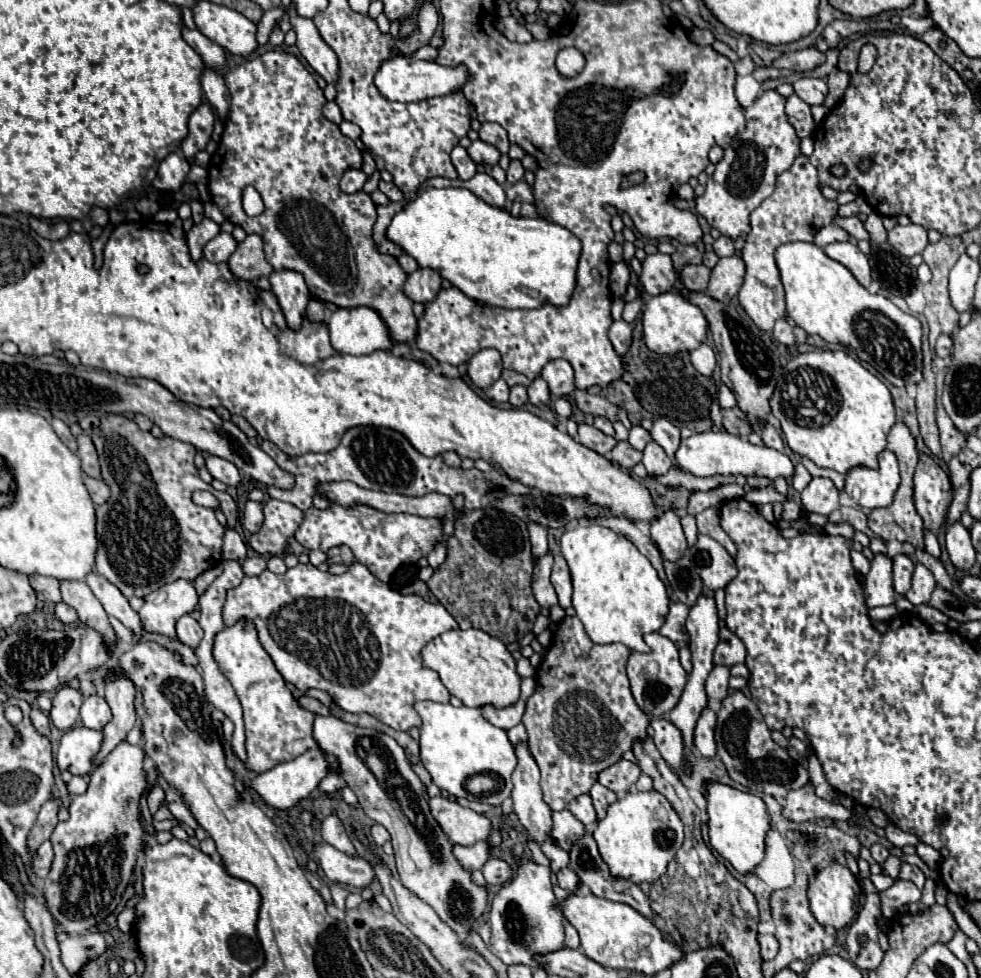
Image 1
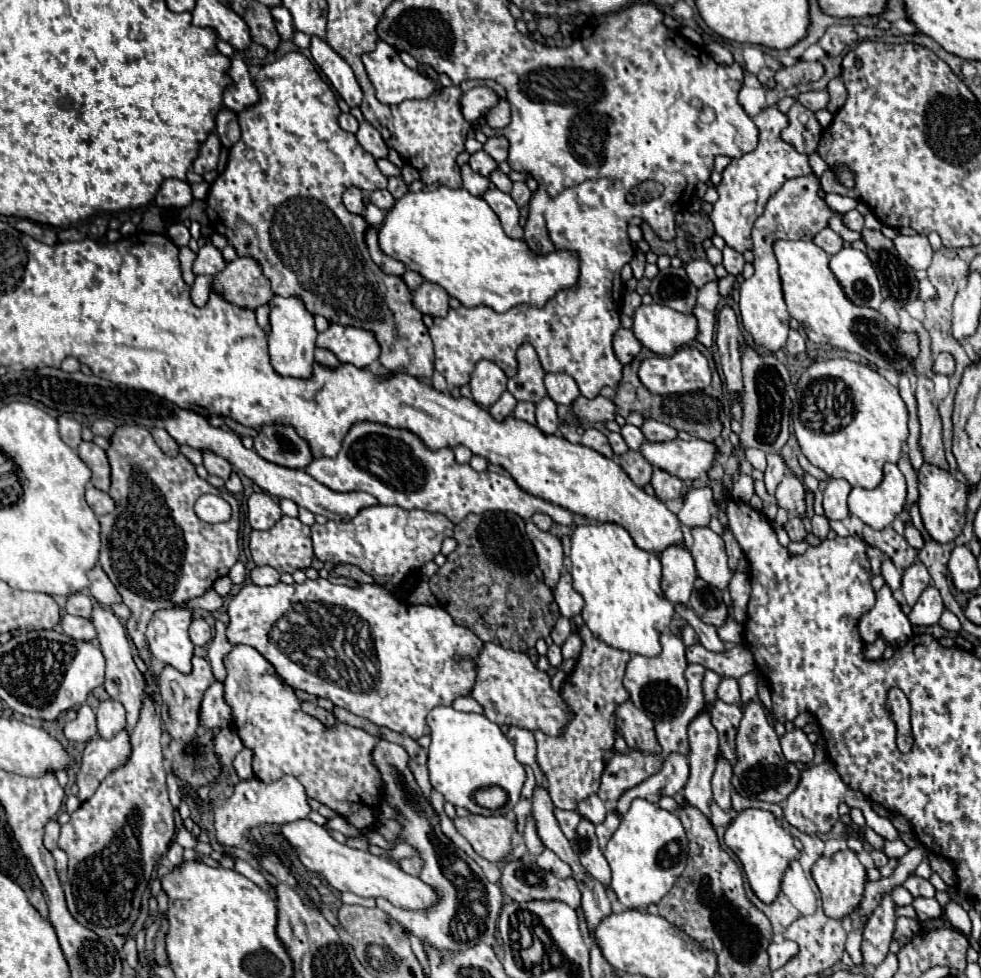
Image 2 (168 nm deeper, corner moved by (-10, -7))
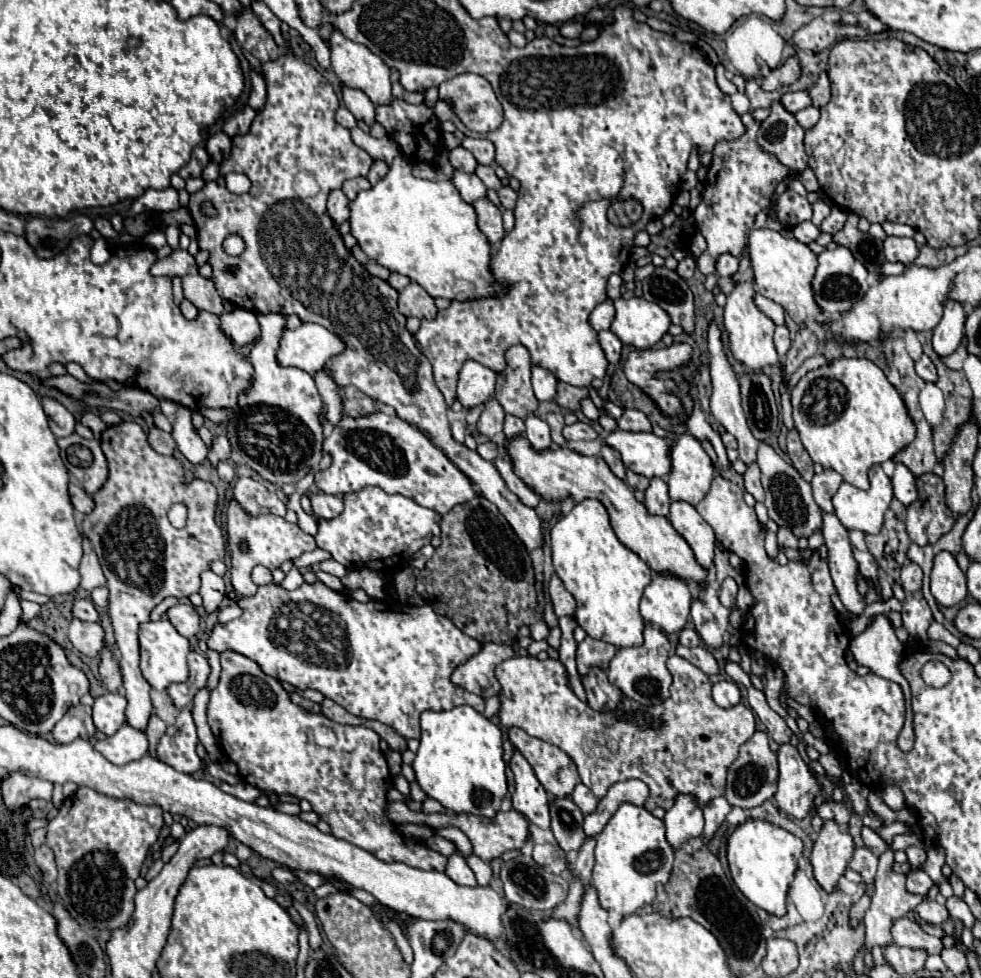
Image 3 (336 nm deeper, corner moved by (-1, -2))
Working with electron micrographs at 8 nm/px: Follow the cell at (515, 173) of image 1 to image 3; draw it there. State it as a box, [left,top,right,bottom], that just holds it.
[498,186,518,210]

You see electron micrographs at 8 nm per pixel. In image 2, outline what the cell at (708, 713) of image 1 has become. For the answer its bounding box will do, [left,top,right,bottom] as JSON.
[713,753,733,811]

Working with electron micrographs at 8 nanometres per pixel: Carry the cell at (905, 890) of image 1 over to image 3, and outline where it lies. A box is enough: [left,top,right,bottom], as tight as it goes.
[916,900,950,924]

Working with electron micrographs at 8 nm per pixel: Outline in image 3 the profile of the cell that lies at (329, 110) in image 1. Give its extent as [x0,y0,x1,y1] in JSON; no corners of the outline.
[336,108,358,128]

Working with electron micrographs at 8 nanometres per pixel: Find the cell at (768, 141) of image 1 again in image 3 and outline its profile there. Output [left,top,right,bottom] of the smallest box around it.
[694,112,790,276]

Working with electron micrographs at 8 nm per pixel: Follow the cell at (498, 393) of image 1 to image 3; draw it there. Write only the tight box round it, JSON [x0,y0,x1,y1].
[478,398,504,438]

